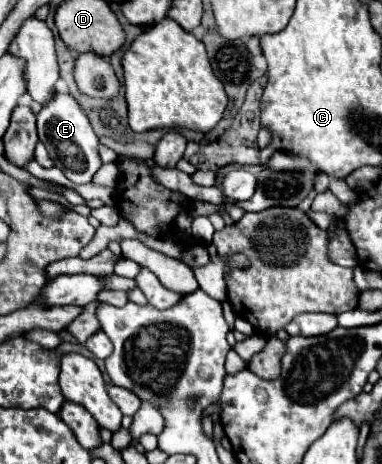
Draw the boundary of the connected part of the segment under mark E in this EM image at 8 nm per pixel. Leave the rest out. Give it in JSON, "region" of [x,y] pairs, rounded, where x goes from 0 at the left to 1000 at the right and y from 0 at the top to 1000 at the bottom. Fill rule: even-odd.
{"region":[[[149,200],[134,226],[113,226],[107,244],[97,248],[97,287],[113,313],[123,317],[144,360],[154,360],[181,390],[238,394],[243,377],[270,356],[259,325],[254,325],[259,304],[254,304],[254,291],[243,287],[243,274],[223,239],[196,218],[196,209],[186,209],[181,200]]]}

